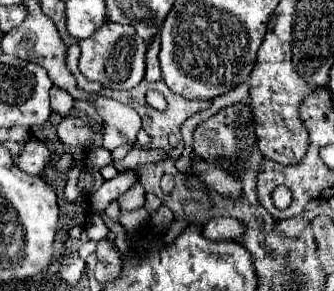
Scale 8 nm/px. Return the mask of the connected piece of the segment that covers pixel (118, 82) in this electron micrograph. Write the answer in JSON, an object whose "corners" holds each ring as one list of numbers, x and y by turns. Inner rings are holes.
{"corners":[[106,22,102,28,98,28,98,32,94,32,94,36,80,40,78,44,82,48,78,66,88,80,96,80,104,88,112,88,112,90,132,90,144,80,144,72,146,72,144,58,148,48,146,42,134,32,134,26]]}

